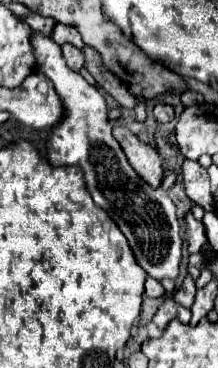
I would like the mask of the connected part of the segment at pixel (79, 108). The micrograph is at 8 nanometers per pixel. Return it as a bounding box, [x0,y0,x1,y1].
[32,32,182,280]

